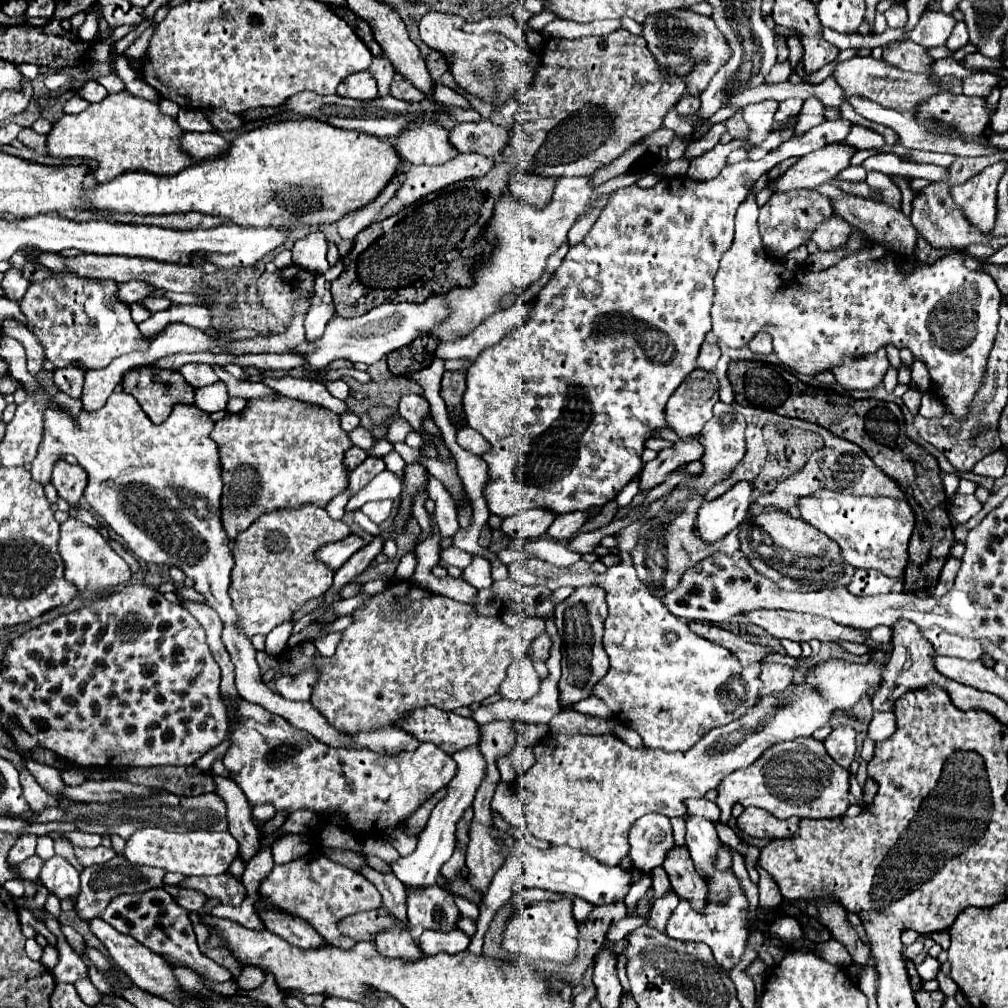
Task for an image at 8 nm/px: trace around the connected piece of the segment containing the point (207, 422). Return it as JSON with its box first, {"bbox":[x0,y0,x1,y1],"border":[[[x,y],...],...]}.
{"bbox":[31,392,418,754],"border":[[[112,392],[106,406],[96,412],[82,412],[76,420],[68,412],[60,410],[48,410],[46,414],[46,434],[38,448],[38,455],[34,458],[31,475],[34,480],[45,486],[51,480],[53,465],[60,456],[74,454],[78,458],[78,464],[88,472],[88,486],[84,492],[86,502],[92,506],[92,510],[102,516],[108,526],[122,536],[130,552],[134,556],[154,562],[154,564],[166,564],[166,566],[178,566],[188,578],[194,580],[194,588],[206,596],[206,604],[214,608],[224,622],[222,642],[226,644],[230,658],[236,666],[236,688],[240,696],[248,702],[256,702],[270,710],[272,714],[284,718],[292,726],[312,734],[320,742],[328,746],[344,746],[344,748],[368,748],[378,754],[398,754],[398,752],[410,752],[418,748],[418,740],[394,726],[378,728],[370,732],[358,732],[358,734],[344,734],[340,730],[334,730],[322,712],[318,712],[310,702],[294,702],[286,700],[280,694],[272,692],[260,676],[258,664],[256,664],[256,652],[252,648],[252,642],[248,638],[240,638],[236,634],[236,612],[232,610],[232,600],[228,598],[228,582],[232,572],[232,554],[230,554],[230,542],[224,534],[224,528],[220,526],[220,496],[222,496],[222,476],[220,476],[220,460],[218,460],[218,446],[210,440],[214,422],[208,418],[208,414],[196,406],[176,406],[168,420],[160,426],[148,422],[148,416],[126,392]]]}

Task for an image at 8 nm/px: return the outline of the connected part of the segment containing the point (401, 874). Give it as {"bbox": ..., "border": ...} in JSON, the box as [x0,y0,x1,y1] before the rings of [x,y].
{"bbox":[390,744,486,890],"border":[[[478,744],[468,746],[468,748],[460,750],[460,752],[456,752],[452,758],[458,764],[458,772],[448,782],[446,796],[432,810],[430,820],[428,820],[424,832],[420,834],[420,840],[418,840],[416,850],[412,854],[404,856],[404,858],[398,858],[396,862],[390,862],[390,868],[392,868],[394,876],[406,888],[410,888],[410,890],[422,890],[422,888],[428,888],[428,886],[434,886],[436,884],[436,878],[440,874],[442,864],[448,862],[448,858],[452,856],[454,846],[456,846],[456,836],[454,836],[456,834],[456,822],[464,816],[464,810],[472,806],[474,794],[476,794],[478,786],[482,784],[482,778],[486,776],[486,760],[484,760]]]}

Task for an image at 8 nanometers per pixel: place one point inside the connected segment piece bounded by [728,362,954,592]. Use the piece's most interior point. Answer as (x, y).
(877, 427)

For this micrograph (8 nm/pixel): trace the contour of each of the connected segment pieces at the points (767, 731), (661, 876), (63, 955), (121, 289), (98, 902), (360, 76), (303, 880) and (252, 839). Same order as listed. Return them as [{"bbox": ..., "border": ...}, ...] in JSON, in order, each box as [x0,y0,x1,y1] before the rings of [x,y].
[{"bbox":[522,654,888,866],"border":[[[876,654],[876,662],[868,662],[864,666],[848,664],[842,660],[828,660],[818,666],[812,666],[806,676],[806,684],[794,684],[778,696],[766,696],[752,710],[748,710],[744,718],[738,718],[728,726],[704,734],[704,738],[700,738],[700,742],[692,746],[688,752],[630,748],[628,744],[614,738],[612,734],[600,734],[600,736],[550,734],[534,746],[532,752],[536,762],[522,778],[522,786],[526,790],[526,798],[524,798],[526,824],[530,832],[540,840],[546,840],[554,846],[566,844],[570,848],[580,848],[592,858],[596,858],[600,864],[618,866],[620,860],[628,856],[628,846],[630,846],[628,830],[640,816],[650,812],[664,814],[666,818],[686,816],[684,800],[704,798],[704,794],[714,786],[718,786],[724,776],[728,776],[734,770],[750,766],[772,742],[786,742],[800,736],[812,736],[814,730],[818,730],[832,718],[834,710],[850,710],[854,704],[858,704],[862,694],[880,688],[880,672],[884,668],[880,664],[886,662],[888,662],[886,654]]]},{"bbox":[652,866,670,898],"border":[[[660,866],[652,870],[652,888],[654,888],[654,898],[662,898],[666,892],[670,892],[670,882],[666,870]]]},{"bbox":[44,910,88,982],"border":[[[44,910],[44,920],[46,920],[46,928],[58,938],[56,950],[58,950],[58,964],[52,970],[56,982],[76,982],[80,978],[88,978],[88,970],[86,964],[80,960],[80,956],[70,948],[66,936],[60,930],[60,924]]]},{"bbox":[118,282,150,306],"border":[[[124,282],[124,284],[118,284],[118,298],[120,298],[120,302],[130,306],[130,304],[146,298],[148,290],[150,290],[150,286],[146,282]]]},{"bbox":[76,856,164,920],"border":[[[114,856],[112,860],[108,860],[106,864],[100,866],[88,866],[84,868],[84,872],[80,874],[82,880],[82,892],[76,904],[78,914],[88,920],[88,918],[96,918],[104,912],[104,908],[120,894],[128,894],[128,892],[146,892],[146,890],[156,890],[164,886],[164,870],[162,868],[152,868],[152,866],[134,866],[132,862],[128,862],[124,856]]]},{"bbox":[338,70,378,100],"border":[[[368,70],[350,74],[350,76],[344,78],[344,82],[340,82],[338,94],[340,96],[348,96],[348,98],[358,98],[358,100],[376,98],[378,96],[376,80],[372,78],[372,74]]]},{"bbox":[260,850,382,948],"border":[[[314,850],[294,862],[284,866],[274,866],[272,872],[260,882],[260,896],[268,896],[274,908],[306,920],[330,946],[352,948],[356,940],[346,938],[338,932],[338,922],[346,916],[364,910],[378,910],[382,906],[382,896],[372,882],[368,882],[356,870],[340,866],[322,856],[322,850]]]},{"bbox":[214,776,260,864],"border":[[[214,776],[214,782],[216,782],[216,794],[228,806],[228,832],[238,840],[240,858],[244,864],[248,864],[248,860],[260,850],[260,834],[250,816],[252,808],[234,780]]]}]

